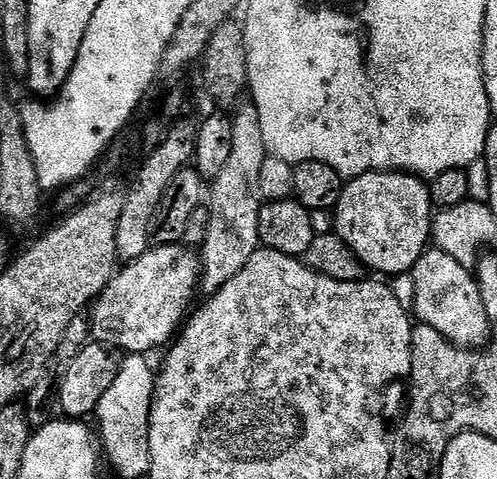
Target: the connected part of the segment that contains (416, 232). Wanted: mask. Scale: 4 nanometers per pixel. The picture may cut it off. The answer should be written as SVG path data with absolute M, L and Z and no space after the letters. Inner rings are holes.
M377 170L351 179L345 185L334 215L334 233L369 271L377 270L387 276L407 274L429 249L434 207L429 183L414 174Z

